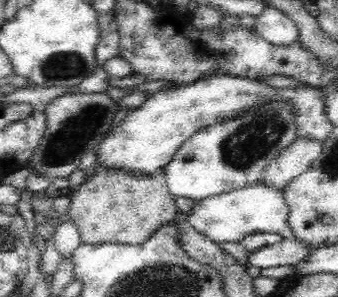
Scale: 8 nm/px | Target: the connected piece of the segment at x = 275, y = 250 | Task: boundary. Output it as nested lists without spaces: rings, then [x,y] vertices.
[[[284,238],[282,242],[248,252],[247,266],[260,269],[290,267],[307,258],[312,249],[313,247],[304,241],[289,241]]]

